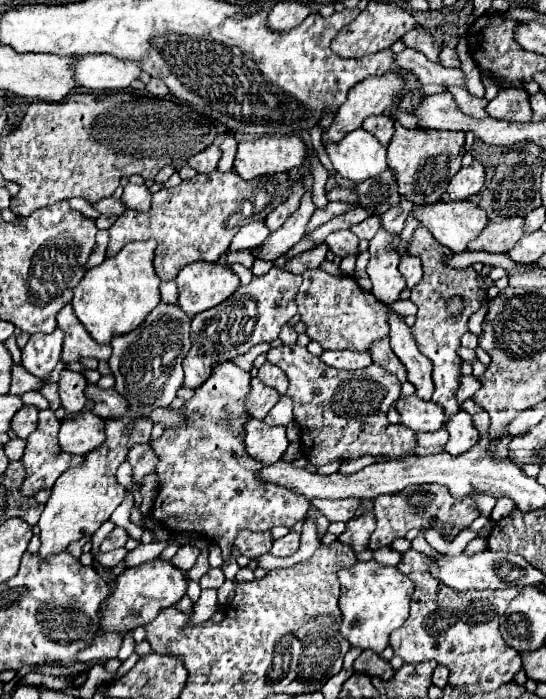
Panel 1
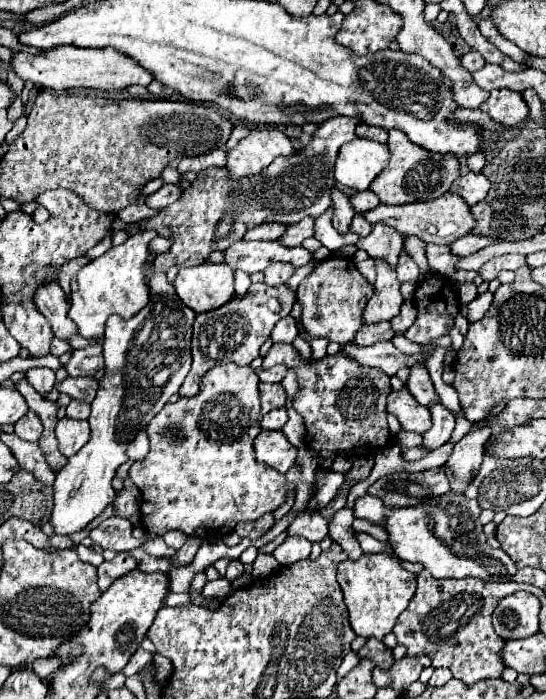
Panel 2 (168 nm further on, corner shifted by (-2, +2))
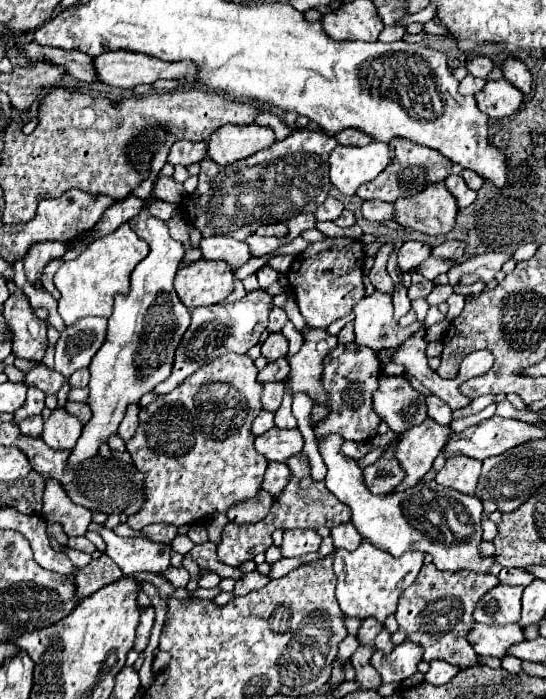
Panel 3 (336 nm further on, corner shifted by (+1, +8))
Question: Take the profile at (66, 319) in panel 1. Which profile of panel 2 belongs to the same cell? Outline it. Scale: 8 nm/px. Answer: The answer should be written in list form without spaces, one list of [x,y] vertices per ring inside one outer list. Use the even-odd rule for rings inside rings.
[[[56,280],[46,286],[40,286],[36,290],[34,302],[36,302],[38,310],[50,320],[56,338],[70,342],[70,338],[74,338],[78,334],[74,322],[68,318],[70,300],[66,298],[66,294],[62,292],[62,288],[58,286]]]

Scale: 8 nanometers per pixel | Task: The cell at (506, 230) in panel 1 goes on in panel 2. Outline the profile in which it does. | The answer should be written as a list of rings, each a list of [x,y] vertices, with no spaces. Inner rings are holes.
[[[466,234],[462,238],[458,238],[450,248],[452,248],[452,254],[458,254],[458,256],[468,256],[468,254],[474,254],[490,244],[498,244],[502,242],[500,238],[486,238],[482,234]]]

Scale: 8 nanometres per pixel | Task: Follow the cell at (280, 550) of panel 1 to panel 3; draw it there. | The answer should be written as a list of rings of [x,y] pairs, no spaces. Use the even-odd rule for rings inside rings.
[[[295,528],[283,532],[283,544],[281,554],[285,558],[297,558],[305,556],[309,552],[317,552],[321,544],[321,536],[313,528]]]

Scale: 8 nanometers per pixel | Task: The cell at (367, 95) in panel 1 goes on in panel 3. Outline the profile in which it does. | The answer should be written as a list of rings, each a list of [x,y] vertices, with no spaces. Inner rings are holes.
[[[297,130],[291,136],[287,136],[281,142],[275,142],[269,148],[269,176],[265,172],[265,166],[239,166],[237,174],[227,174],[223,166],[217,166],[209,158],[201,162],[201,172],[199,172],[199,186],[191,198],[197,198],[197,212],[191,218],[193,226],[201,230],[203,236],[231,236],[235,240],[245,240],[259,228],[261,224],[275,224],[275,222],[287,222],[289,218],[301,214],[301,212],[315,212],[319,204],[329,194],[331,182],[327,176],[327,156],[331,150],[337,146],[337,140],[321,130]]]

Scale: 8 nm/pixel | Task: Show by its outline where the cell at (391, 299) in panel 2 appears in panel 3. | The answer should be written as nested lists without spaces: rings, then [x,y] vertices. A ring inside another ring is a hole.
[[[373,292],[363,298],[355,308],[355,344],[369,346],[379,352],[383,348],[397,348],[403,340],[407,340],[417,332],[424,322],[416,321],[404,328],[397,324],[393,316],[393,304],[389,294]]]

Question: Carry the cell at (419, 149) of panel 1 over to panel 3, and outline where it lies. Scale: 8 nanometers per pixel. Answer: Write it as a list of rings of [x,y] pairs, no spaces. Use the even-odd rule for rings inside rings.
[[[395,138],[391,140],[389,148],[395,152],[395,164],[391,164],[383,176],[377,176],[377,180],[363,184],[363,188],[359,188],[359,192],[355,192],[361,200],[383,200],[383,202],[395,202],[397,198],[409,198],[417,192],[421,192],[423,188],[427,188],[429,184],[435,182],[443,182],[449,174],[451,174],[451,162],[443,156],[439,156],[439,152],[419,146],[419,144],[411,144],[409,140],[403,138]]]

